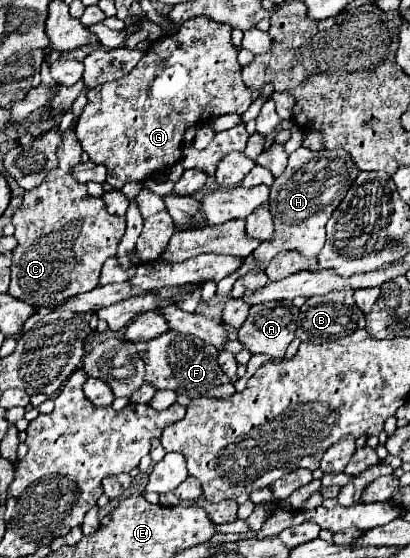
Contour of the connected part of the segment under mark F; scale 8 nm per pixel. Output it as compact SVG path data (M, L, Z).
M168 331L156 339L136 343L140 357L146 365L144 381L156 389L170 389L178 395L188 395L190 399L196 397L214 397L214 399L228 399L236 393L232 381L222 373L218 365L218 351L216 347L204 343L192 335L180 335L178 331Z

